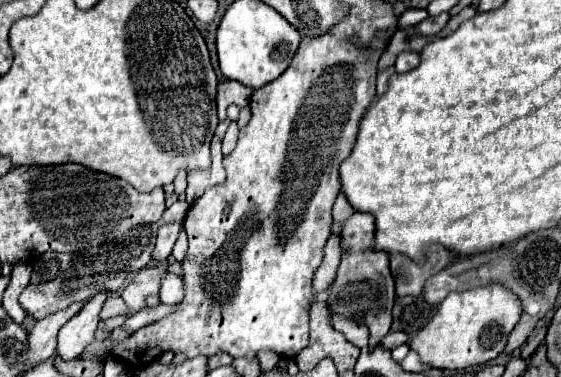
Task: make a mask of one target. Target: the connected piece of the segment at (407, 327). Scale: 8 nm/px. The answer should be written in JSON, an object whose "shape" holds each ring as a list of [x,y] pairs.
{"shape":[[[423,296],[417,298],[397,298],[393,308],[393,330],[407,332],[409,336],[421,330],[431,316],[431,304]]]}

